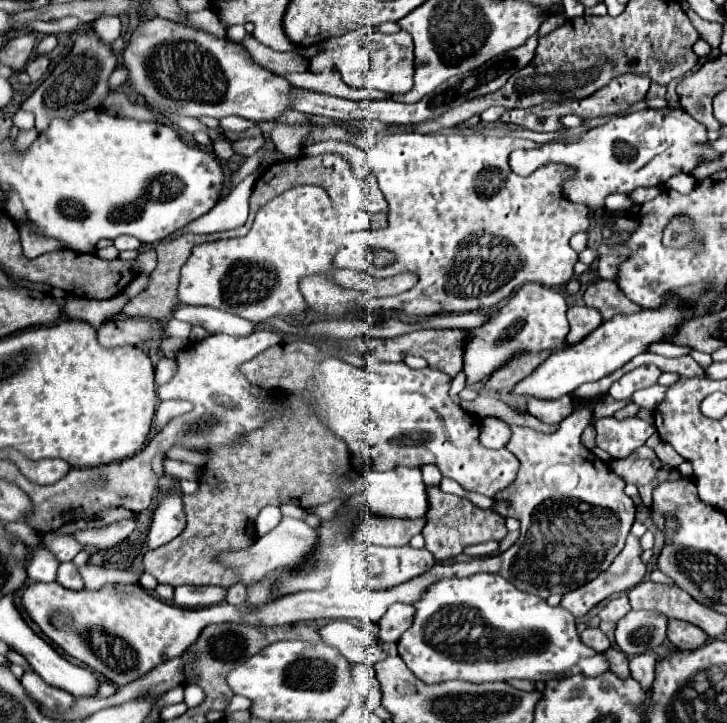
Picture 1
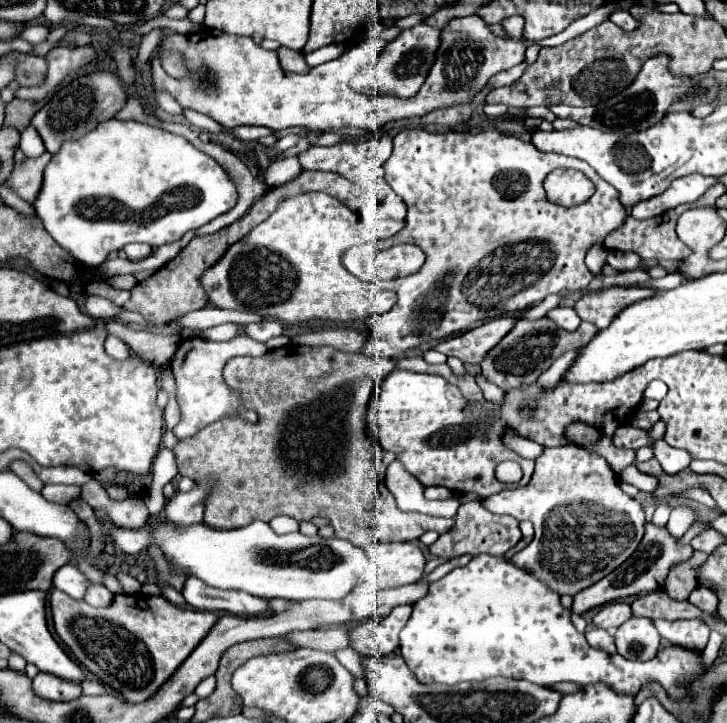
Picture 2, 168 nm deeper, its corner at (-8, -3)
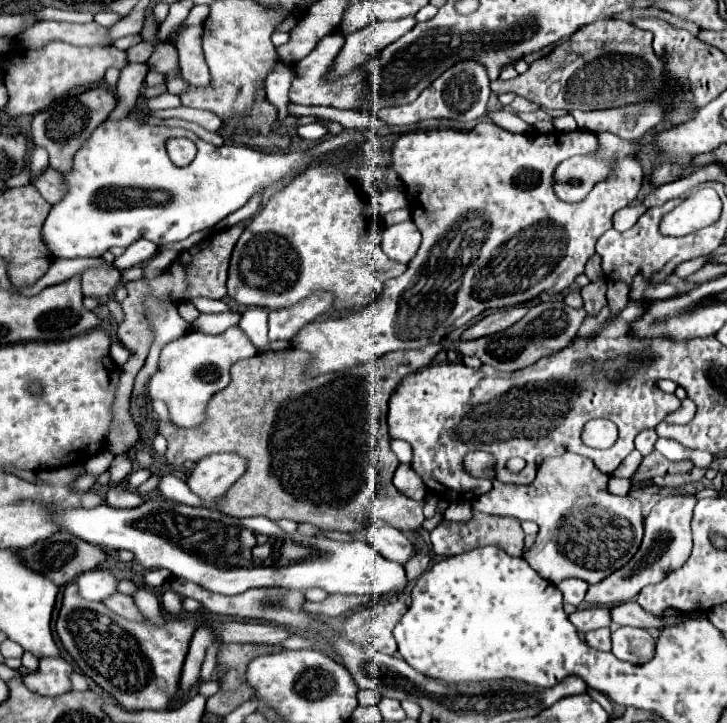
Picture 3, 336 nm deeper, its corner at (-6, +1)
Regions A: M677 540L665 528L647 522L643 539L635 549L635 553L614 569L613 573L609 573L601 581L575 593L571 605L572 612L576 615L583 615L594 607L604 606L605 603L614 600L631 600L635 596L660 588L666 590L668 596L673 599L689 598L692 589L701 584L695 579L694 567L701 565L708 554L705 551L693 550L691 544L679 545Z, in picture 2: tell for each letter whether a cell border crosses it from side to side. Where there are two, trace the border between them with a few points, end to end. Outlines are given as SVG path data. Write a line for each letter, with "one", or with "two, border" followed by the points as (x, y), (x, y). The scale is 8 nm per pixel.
A: two, border (693, 550), (689, 556), (678, 561), (668, 570), (664, 580), (664, 588)

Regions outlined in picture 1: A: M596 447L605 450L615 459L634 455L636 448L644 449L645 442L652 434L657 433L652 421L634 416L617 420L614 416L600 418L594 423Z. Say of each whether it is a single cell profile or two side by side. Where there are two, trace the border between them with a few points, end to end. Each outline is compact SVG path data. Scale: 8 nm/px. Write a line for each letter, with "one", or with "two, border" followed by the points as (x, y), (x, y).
A: one

